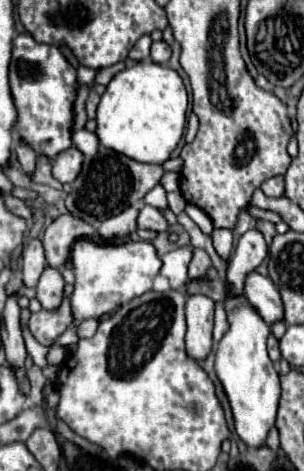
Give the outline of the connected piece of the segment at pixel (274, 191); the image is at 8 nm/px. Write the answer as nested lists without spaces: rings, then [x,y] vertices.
[[[275,175],[275,177],[267,179],[261,185],[261,189],[263,189],[263,193],[267,197],[281,197],[285,193],[285,179],[283,179],[283,175]]]

